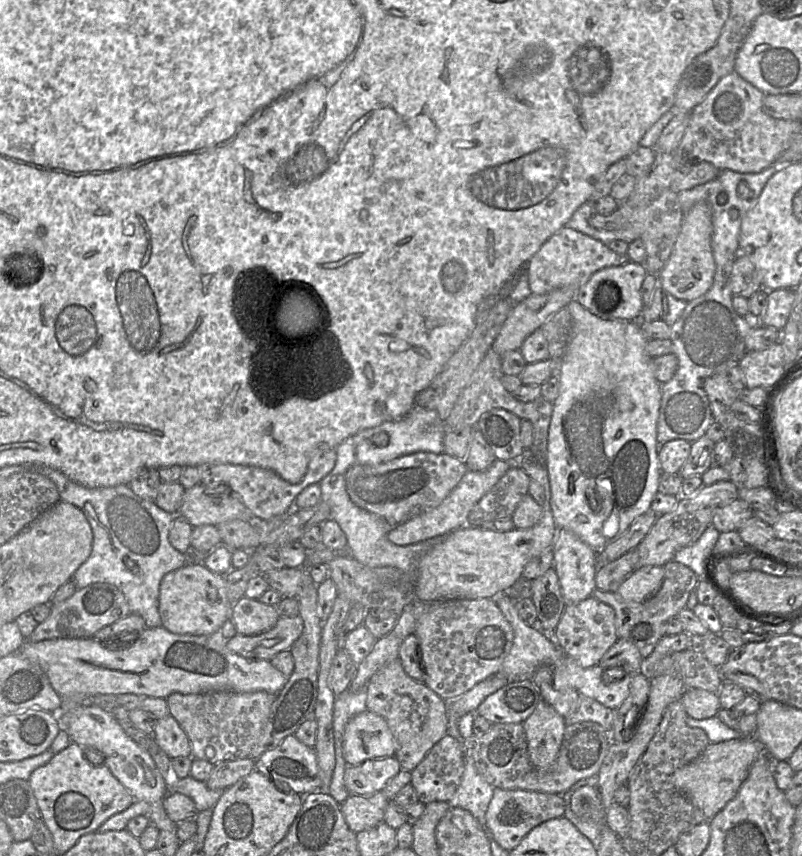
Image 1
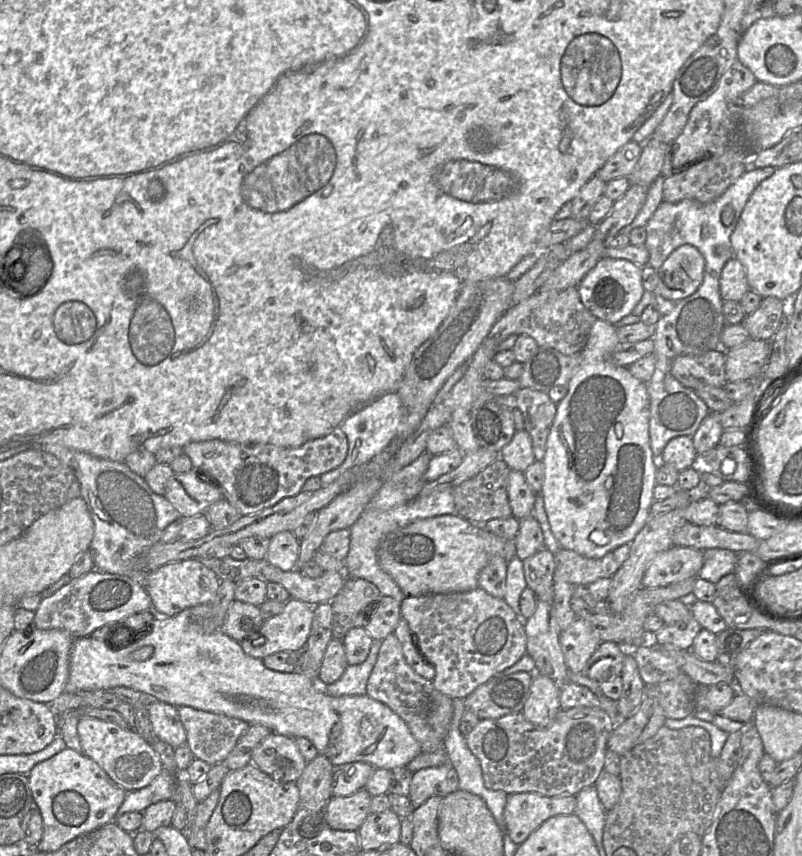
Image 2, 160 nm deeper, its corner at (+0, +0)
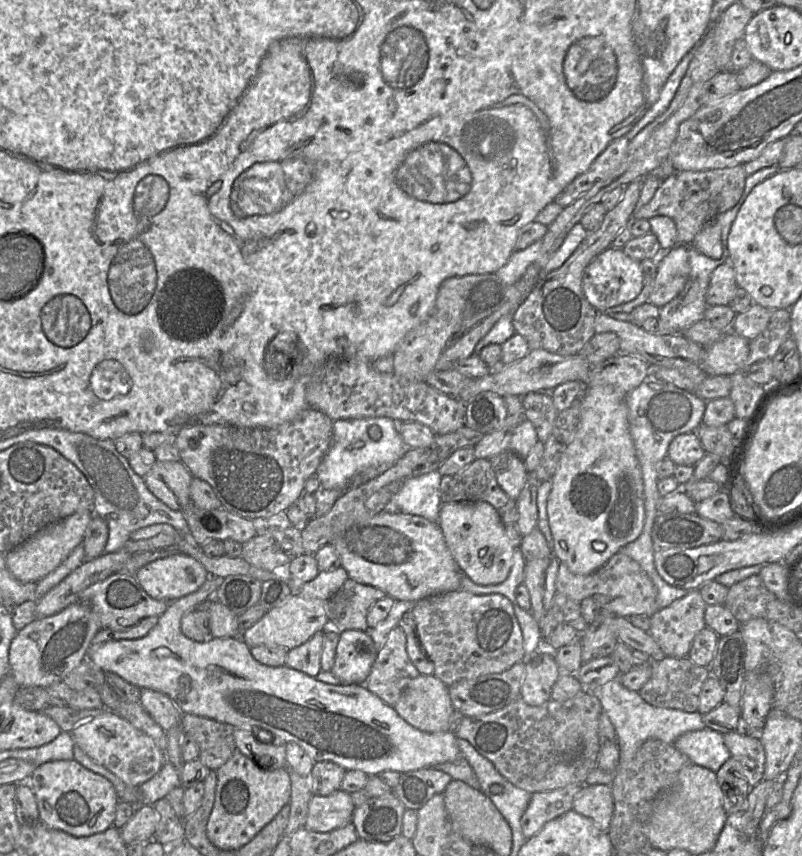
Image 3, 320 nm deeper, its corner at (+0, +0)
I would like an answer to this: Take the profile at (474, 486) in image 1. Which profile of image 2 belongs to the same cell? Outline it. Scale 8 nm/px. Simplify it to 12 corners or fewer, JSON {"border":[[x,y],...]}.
{"border":[[454,487],[390,510],[366,509],[349,529],[348,578],[381,596],[406,596],[378,564],[388,533],[416,520],[456,514]]}

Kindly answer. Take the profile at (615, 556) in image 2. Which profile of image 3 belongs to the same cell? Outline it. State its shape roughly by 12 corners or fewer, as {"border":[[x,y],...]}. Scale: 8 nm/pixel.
{"border":[[621,551],[588,575],[560,562],[556,591],[626,618],[659,610],[654,583]]}

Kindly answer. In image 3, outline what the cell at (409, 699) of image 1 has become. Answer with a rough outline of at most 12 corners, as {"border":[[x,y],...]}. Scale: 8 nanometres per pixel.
{"border":[[397,625],[364,685],[394,706],[420,675]]}

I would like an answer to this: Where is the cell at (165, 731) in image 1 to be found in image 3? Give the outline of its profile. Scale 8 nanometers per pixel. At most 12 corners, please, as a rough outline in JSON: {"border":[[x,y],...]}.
{"border":[[140,689],[141,705],[165,731],[183,713],[169,696]]}

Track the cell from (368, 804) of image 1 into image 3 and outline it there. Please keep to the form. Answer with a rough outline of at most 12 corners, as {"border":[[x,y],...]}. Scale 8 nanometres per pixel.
{"border":[[343,790],[313,795],[304,826],[330,832],[351,822],[355,808]]}

